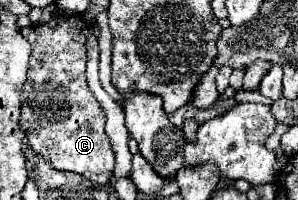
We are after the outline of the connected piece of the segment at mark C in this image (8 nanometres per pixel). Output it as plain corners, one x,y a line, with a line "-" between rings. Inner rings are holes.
61,16
61,18
51,18
45,24
37,26
27,26
21,30
21,34
31,42
31,68
27,72
27,82
23,86
25,96
29,98
29,104
21,108
21,118
19,126
23,126
23,132
27,134
27,144
31,150
41,154
45,160
53,164
57,170
69,170
85,176
87,180
95,184
107,184
113,176
115,168
115,154
111,150
109,138
105,134
105,112
93,92
87,86
85,80
85,40
89,32
93,30
93,24
89,24
83,16

